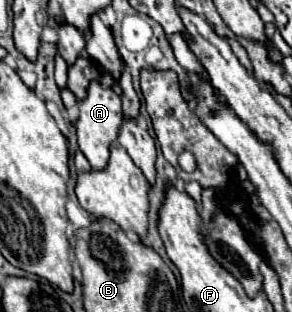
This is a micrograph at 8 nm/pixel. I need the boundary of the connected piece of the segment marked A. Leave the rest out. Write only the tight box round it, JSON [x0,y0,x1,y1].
[75,80,123,170]

